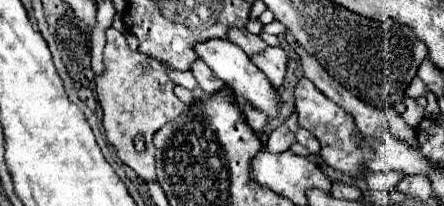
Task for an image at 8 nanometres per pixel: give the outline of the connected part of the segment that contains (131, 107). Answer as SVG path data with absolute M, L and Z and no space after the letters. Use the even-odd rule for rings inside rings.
M115 28L107 32L107 44L103 50L105 71L95 77L96 92L99 104L103 108L103 126L109 142L117 148L119 158L137 172L137 176L145 182L157 182L157 164L155 164L155 144L153 134L167 122L189 112L189 106L181 102L173 88L175 82L169 78L161 60L155 60L139 50L131 50L127 46L125 34ZM137 134L145 136L145 154L137 154L133 148L133 138Z

